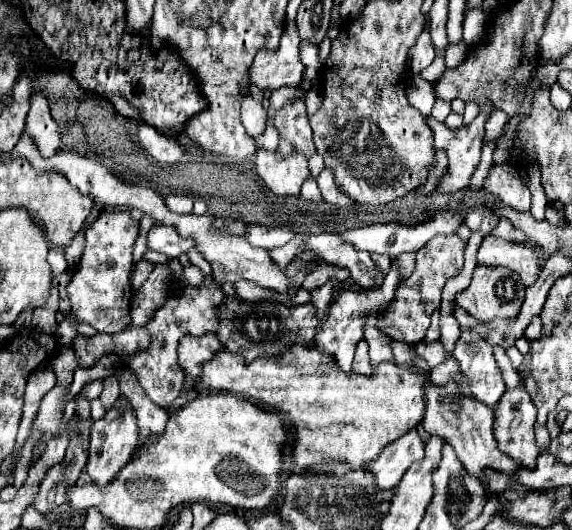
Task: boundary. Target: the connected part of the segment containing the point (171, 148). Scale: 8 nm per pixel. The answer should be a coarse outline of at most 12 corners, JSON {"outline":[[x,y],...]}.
{"outline":[[152,126],[138,128],[142,148],[158,164],[184,158],[182,146]]}

